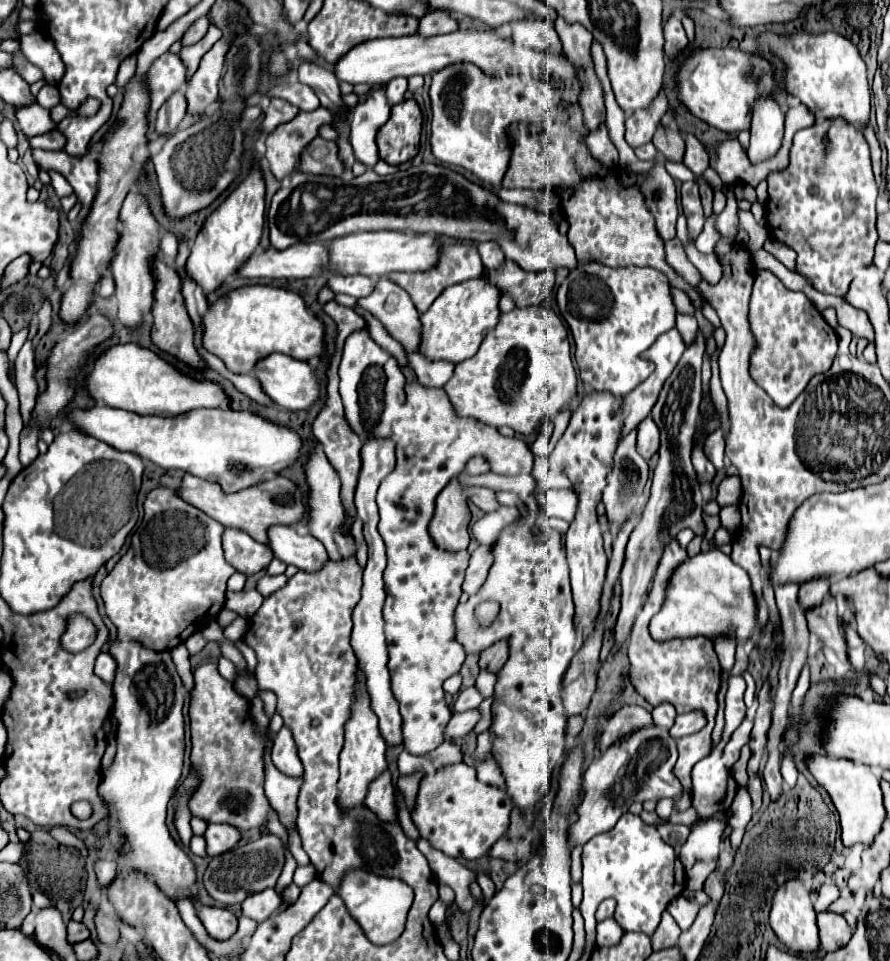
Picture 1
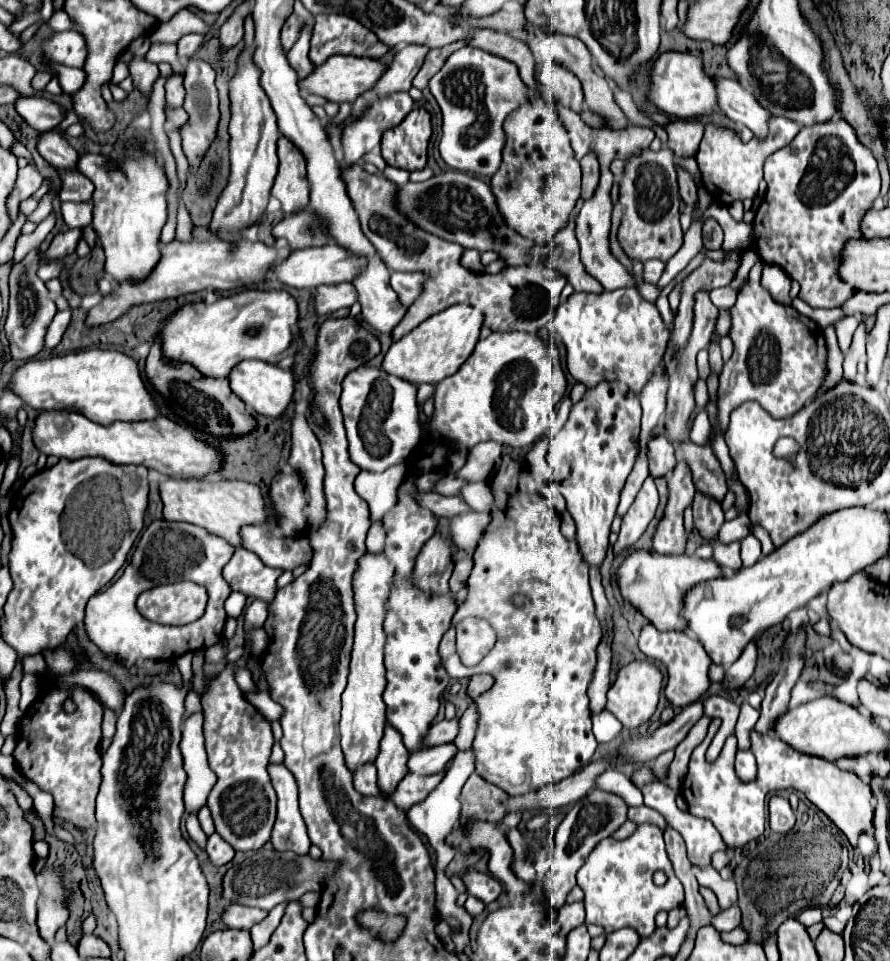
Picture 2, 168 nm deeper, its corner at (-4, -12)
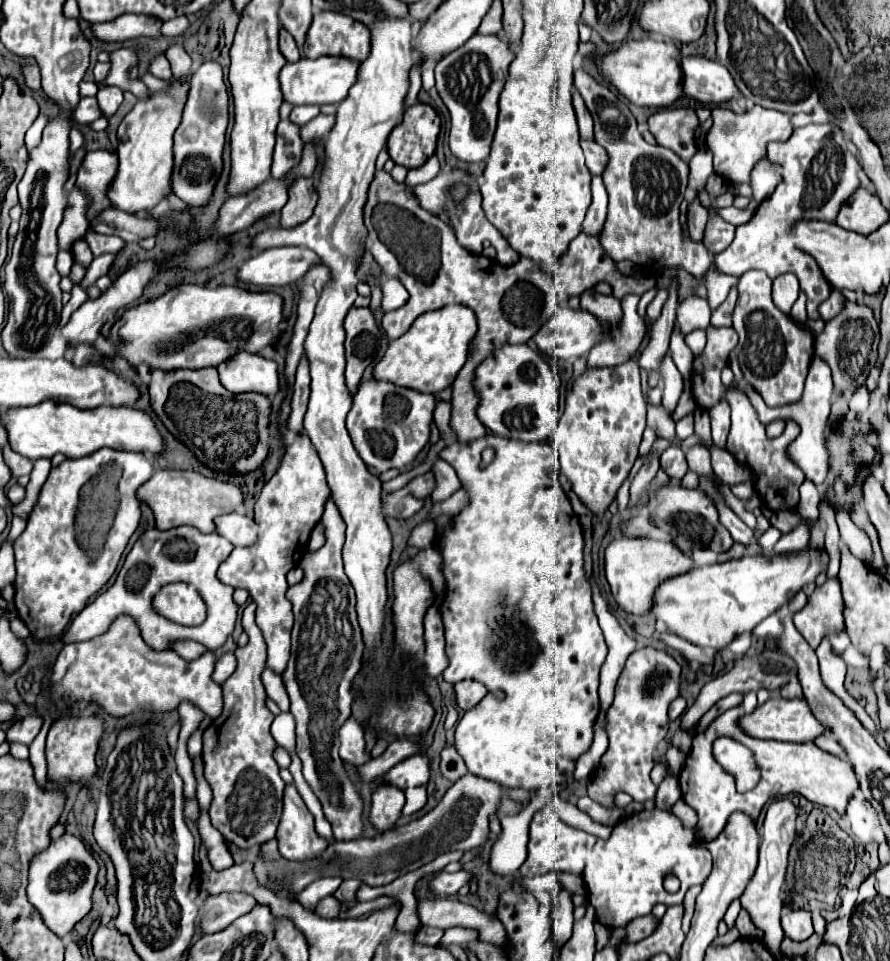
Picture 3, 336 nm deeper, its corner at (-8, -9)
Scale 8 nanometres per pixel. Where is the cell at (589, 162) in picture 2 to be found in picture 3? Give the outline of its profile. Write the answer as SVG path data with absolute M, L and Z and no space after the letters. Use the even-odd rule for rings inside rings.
M599 175L593 177L591 191L593 191L593 203L587 211L587 217L583 223L583 233L599 237L599 233L603 229L603 221L607 217L607 191L605 191L603 179Z

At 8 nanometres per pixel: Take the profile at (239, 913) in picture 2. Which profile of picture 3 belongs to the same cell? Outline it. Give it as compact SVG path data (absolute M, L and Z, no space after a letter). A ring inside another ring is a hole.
M221 893L205 899L203 913L199 917L199 927L203 935L223 931L237 917L249 913L255 905L255 899L247 893Z

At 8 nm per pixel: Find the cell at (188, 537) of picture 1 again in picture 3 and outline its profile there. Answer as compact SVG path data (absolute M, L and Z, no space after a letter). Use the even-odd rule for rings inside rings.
M181 525L167 531L159 531L159 529L145 531L135 541L129 555L125 557L125 563L117 573L115 583L105 593L97 595L81 613L73 617L71 625L61 635L61 641L75 643L75 641L87 641L97 635L103 635L109 629L111 621L117 615L125 613L137 621L141 629L141 637L151 649L167 649L169 641L175 639L191 639L205 645L211 651L219 649L225 643L225 639L233 633L233 625L239 609L237 603L233 601L235 589L223 585L215 577L217 567L225 561L225 557L229 557L231 549L233 545L227 539L219 537L217 533L201 533L199 529L189 525ZM167 583L191 583L193 587L197 587L201 599L207 605L207 619L201 625L181 627L157 615L157 611L153 609L153 597L157 593L157 585L167 585Z

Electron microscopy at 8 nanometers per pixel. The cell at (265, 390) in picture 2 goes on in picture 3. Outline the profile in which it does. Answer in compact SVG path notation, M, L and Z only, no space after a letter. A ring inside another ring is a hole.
M239 351L217 365L221 385L231 393L257 391L273 397L279 391L277 363L261 355Z

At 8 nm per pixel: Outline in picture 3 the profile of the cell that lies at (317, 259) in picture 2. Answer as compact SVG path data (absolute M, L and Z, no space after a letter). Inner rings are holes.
M271 247L247 259L235 277L247 285L281 287L291 285L303 277L303 273L307 273L313 263L319 263L319 257L315 257L315 253L309 249Z

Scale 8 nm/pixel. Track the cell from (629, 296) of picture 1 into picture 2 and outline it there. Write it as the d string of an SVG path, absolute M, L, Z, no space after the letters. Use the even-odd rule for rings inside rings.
M637 288L605 290L601 294L573 292L567 302L559 304L553 332L567 348L567 368L577 382L595 388L603 380L621 380L635 394L655 376L669 342L669 328L657 306L645 300Z

